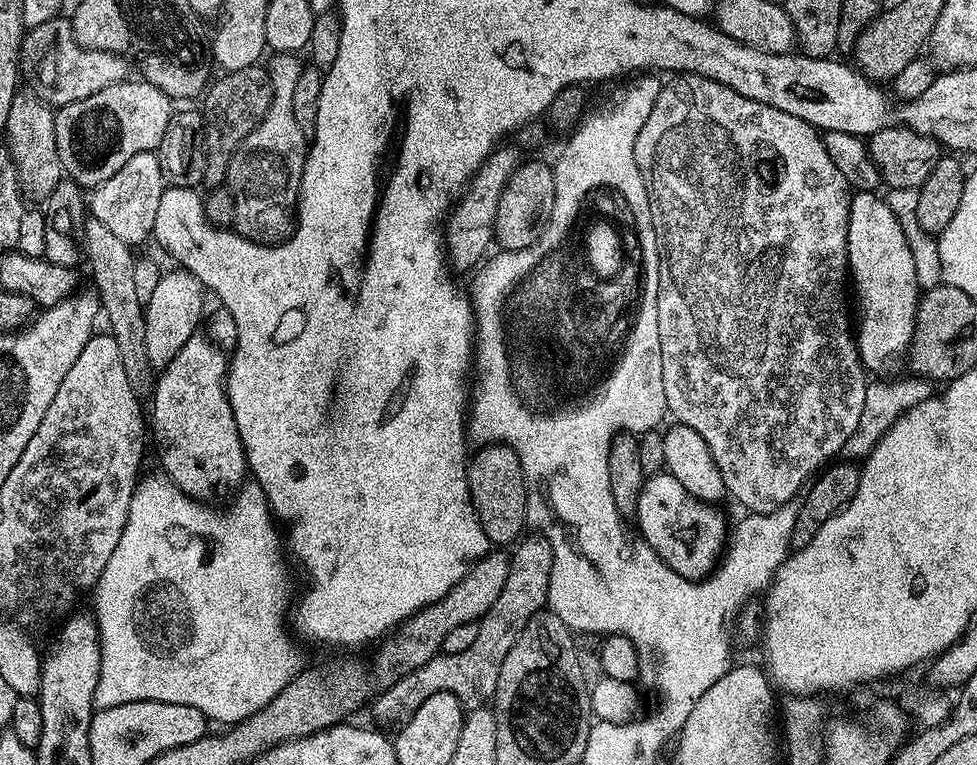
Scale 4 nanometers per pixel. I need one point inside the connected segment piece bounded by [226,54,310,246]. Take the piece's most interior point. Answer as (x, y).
(265, 173)

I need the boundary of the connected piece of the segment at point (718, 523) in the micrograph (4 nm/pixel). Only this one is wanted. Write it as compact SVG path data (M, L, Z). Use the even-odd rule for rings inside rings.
M663 471L645 479L634 519L640 526L639 535L644 543L654 549L670 570L682 574L682 578L687 580L702 580L715 572L726 547L724 516L718 509L692 497L671 473Z

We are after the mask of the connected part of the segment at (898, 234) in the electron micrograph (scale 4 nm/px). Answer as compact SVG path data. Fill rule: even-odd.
M857 191L852 196L848 215L848 274L855 307L856 304L860 307L860 324L858 320L858 327L854 332L860 360L869 373L892 372L899 364L901 367L908 347L912 345L916 311L922 291L915 277L914 261L906 235L903 234L894 212L890 210L887 199L876 192Z

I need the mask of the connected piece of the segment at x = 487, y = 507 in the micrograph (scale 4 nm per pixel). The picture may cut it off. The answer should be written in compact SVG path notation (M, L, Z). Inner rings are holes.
M484 446L479 451L468 461L468 485L476 516L489 545L515 545L521 539L520 531L526 528L528 518L528 487L522 474L522 462L514 449L507 446Z

